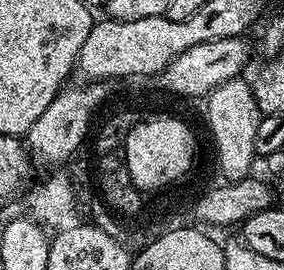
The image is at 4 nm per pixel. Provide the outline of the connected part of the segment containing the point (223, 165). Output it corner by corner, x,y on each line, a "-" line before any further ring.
242,77
225,81
210,93
205,100
207,104
207,124
215,142
219,168
224,179
237,181
248,177
252,173
254,160
257,160
255,150
256,129
263,111
258,107
254,98
252,85

